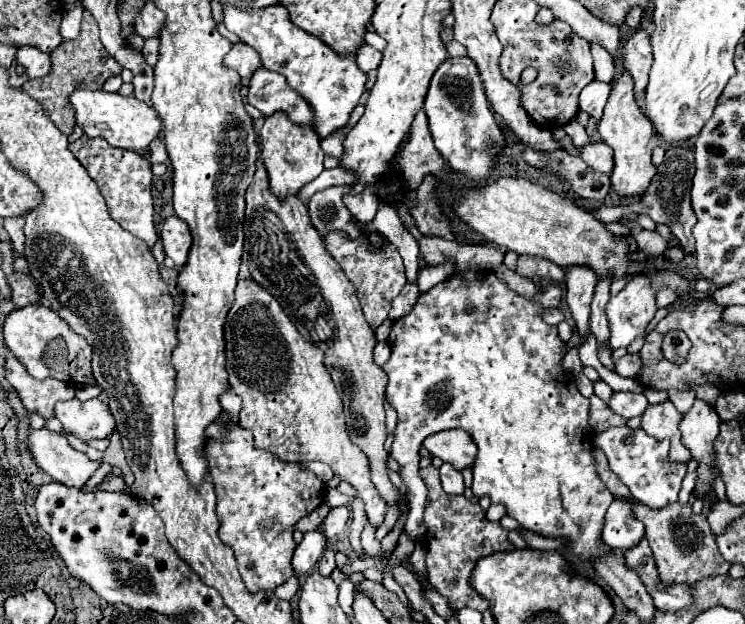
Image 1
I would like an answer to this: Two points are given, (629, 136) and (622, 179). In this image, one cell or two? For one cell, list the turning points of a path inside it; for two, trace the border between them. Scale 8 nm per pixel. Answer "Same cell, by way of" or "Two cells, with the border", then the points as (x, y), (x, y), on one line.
Same cell, by way of (632, 171)

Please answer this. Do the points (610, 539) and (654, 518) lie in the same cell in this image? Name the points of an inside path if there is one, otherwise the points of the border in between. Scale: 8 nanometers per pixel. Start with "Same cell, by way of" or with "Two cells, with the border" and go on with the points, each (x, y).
Two cells, with the border (627, 499), (630, 503), (630, 506), (633, 506), (633, 515), (644, 525), (644, 538)

